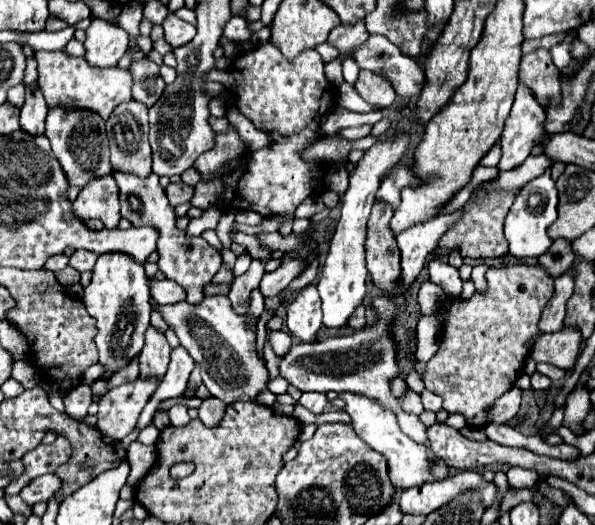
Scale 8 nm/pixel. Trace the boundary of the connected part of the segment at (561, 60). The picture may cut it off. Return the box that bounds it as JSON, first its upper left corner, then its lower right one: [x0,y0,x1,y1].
[550,36,576,70]

